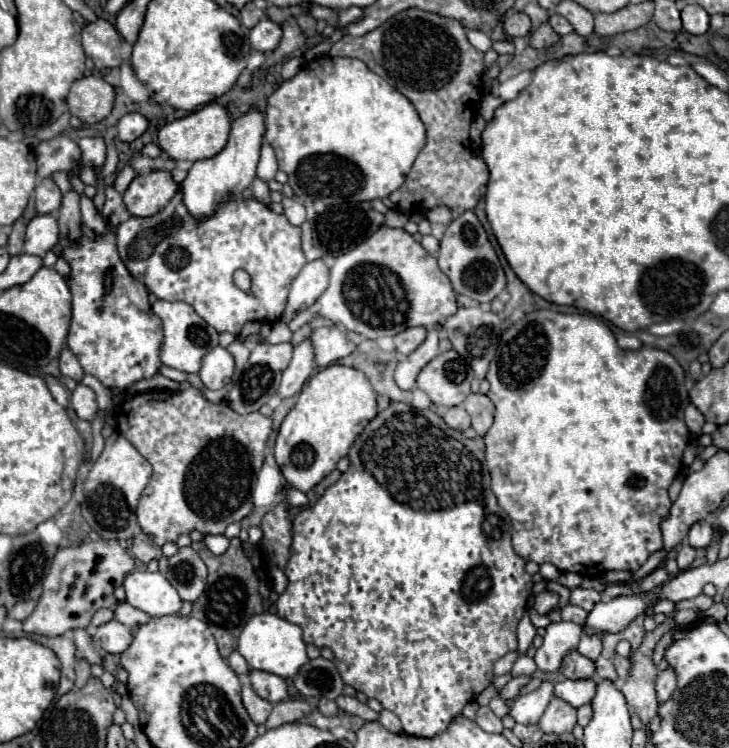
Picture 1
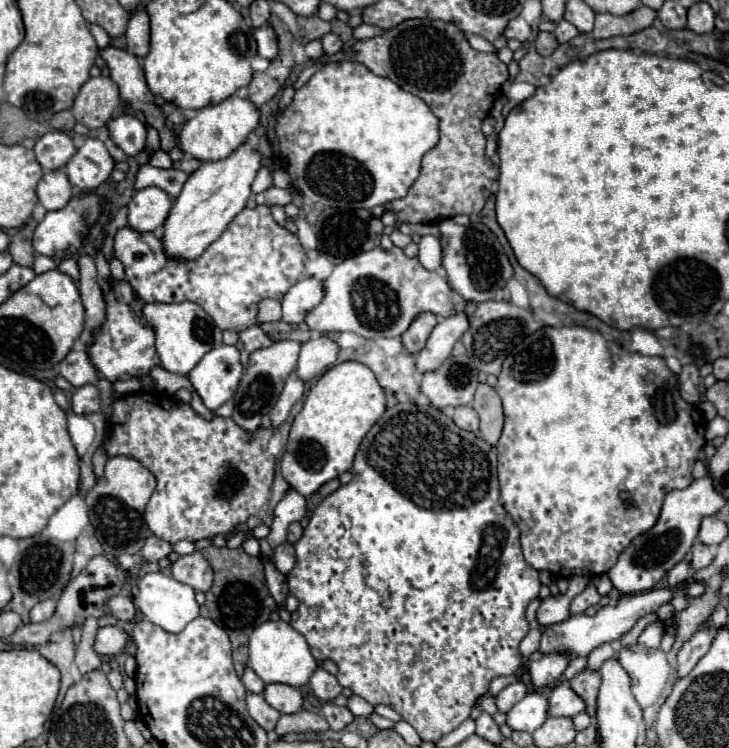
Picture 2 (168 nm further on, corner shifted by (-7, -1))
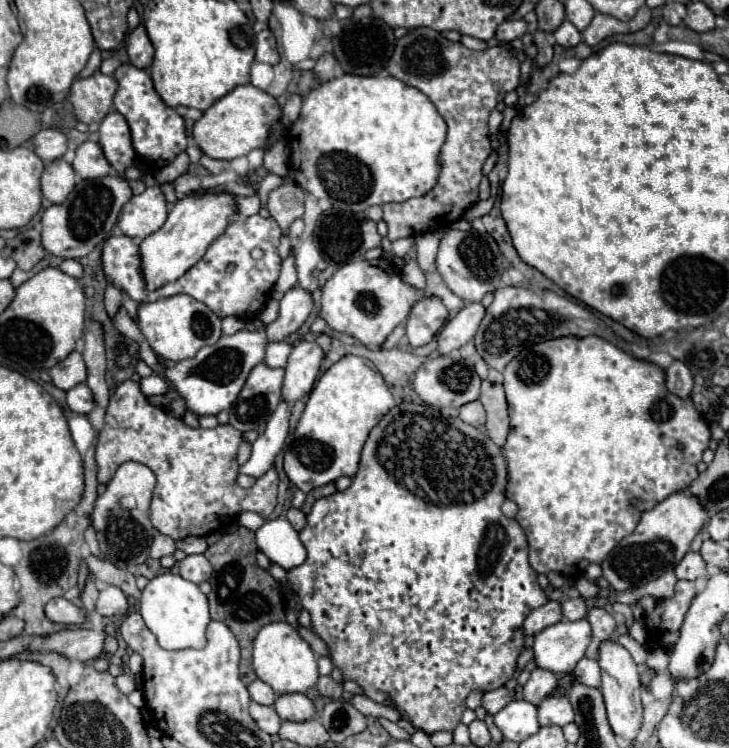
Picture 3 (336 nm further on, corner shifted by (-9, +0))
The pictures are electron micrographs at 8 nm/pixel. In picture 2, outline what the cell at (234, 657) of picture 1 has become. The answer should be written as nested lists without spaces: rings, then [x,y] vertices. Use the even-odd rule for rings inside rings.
[[[247,667],[247,671],[245,671],[245,675],[243,675],[243,685],[251,691],[251,693],[263,693],[263,689],[265,689],[265,683],[255,675],[255,671],[253,669],[249,669]]]

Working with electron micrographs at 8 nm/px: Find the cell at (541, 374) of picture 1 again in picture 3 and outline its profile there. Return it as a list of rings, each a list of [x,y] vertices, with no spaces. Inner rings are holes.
[[[563,336],[553,340],[543,340],[523,352],[519,352],[503,370],[505,376],[505,394],[509,404],[509,416],[511,416],[511,430],[507,436],[507,442],[503,446],[503,454],[507,460],[507,490],[505,496],[513,500],[519,506],[519,512],[515,520],[521,524],[521,528],[527,534],[529,540],[529,564],[535,572],[547,574],[547,572],[559,572],[569,580],[577,580],[583,576],[583,570],[589,564],[601,564],[605,556],[633,532],[633,528],[639,524],[641,514],[645,510],[655,508],[661,500],[665,500],[669,494],[687,490],[691,482],[697,478],[697,464],[701,462],[703,450],[709,446],[711,432],[709,424],[703,414],[699,414],[691,400],[679,400],[675,394],[671,394],[665,386],[665,370],[651,362],[651,360],[639,360],[631,354],[623,352],[619,346],[615,346],[609,340],[603,340],[599,336]]]

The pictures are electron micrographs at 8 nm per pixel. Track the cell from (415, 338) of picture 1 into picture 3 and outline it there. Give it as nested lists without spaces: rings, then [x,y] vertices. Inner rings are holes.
[[[437,296],[419,300],[417,304],[413,304],[405,324],[409,344],[413,348],[429,344],[435,338],[435,334],[443,328],[445,320],[447,320],[447,308]]]

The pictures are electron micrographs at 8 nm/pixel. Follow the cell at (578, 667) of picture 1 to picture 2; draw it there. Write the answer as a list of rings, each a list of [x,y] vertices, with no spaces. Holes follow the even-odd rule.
[[[581,671],[569,681],[571,689],[585,701],[585,713],[595,717],[595,701],[597,701],[597,691],[599,691],[599,673],[595,671]]]

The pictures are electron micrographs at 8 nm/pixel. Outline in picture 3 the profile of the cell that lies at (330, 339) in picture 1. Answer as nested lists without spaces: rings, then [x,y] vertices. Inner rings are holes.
[[[303,340],[293,348],[285,366],[283,400],[293,404],[313,388],[319,374],[319,360],[323,360],[323,350],[315,340]]]

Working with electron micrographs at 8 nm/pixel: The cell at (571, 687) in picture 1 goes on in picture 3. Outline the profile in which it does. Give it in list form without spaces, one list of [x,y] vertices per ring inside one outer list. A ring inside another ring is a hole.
[[[547,696],[539,704],[539,724],[557,724],[565,726],[573,722],[573,706],[569,704],[567,696]]]

